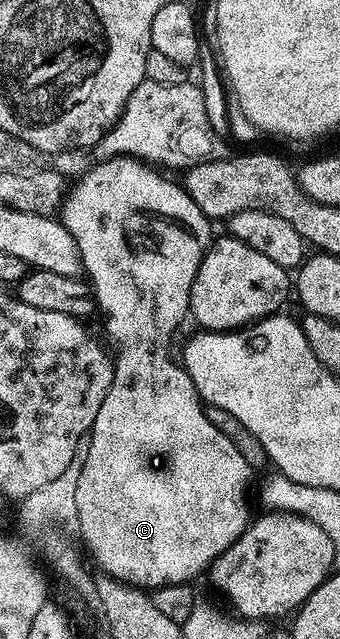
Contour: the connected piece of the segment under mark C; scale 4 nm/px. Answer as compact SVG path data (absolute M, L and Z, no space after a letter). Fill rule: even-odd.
M111 157L108 161L99 161L95 163L95 166L76 183L75 186L70 186L69 192L66 194L65 200L61 205L61 220L63 222L63 227L66 236L73 238L77 243L79 248L79 259L81 262L82 272L85 274L86 280L93 286L93 296L97 302L98 312L104 313L107 316L107 331L108 333L117 341L119 341L119 354L114 354L113 364L115 367L115 374L113 375L113 383L109 383L109 391L105 395L105 403L101 403L101 411L97 411L97 419L93 423L91 428L91 442L89 443L89 455L85 458L85 465L81 470L81 477L77 482L77 493L76 493L76 507L77 507L77 519L80 520L80 538L82 544L85 546L86 552L91 552L95 556L95 561L97 564L103 568L102 572L106 576L113 577L117 581L124 581L127 585L134 585L136 589L141 589L144 591L154 591L160 589L162 585L185 585L194 582L194 577L198 573L206 574L212 563L228 549L231 544L233 544L237 538L240 537L242 533L247 530L249 522L252 520L253 512L247 506L247 488L251 485L251 476L253 476L253 470L249 463L245 463L245 458L241 455L241 451L237 451L237 447L233 447L233 443L229 443L229 439L225 439L225 435L221 435L221 431L217 431L217 427L213 427L213 423L209 423L207 418L207 411L204 402L199 400L199 391L196 389L195 384L191 376L187 374L186 369L183 368L182 364L178 360L171 361L171 357L167 354L167 349L163 346L163 341L167 341L171 337L171 332L182 323L183 320L188 320L189 310L191 307L191 288L193 287L193 279L197 275L197 271L201 267L203 262L203 255L207 252L212 240L213 234L211 234L211 229L209 226L209 219L201 211L201 207L197 207L197 203L193 203L193 199L187 193L186 188L182 184L179 185L175 181L170 181L167 177L162 177L160 170L158 168L152 167L150 164L144 163L142 160L136 159L134 157Z

